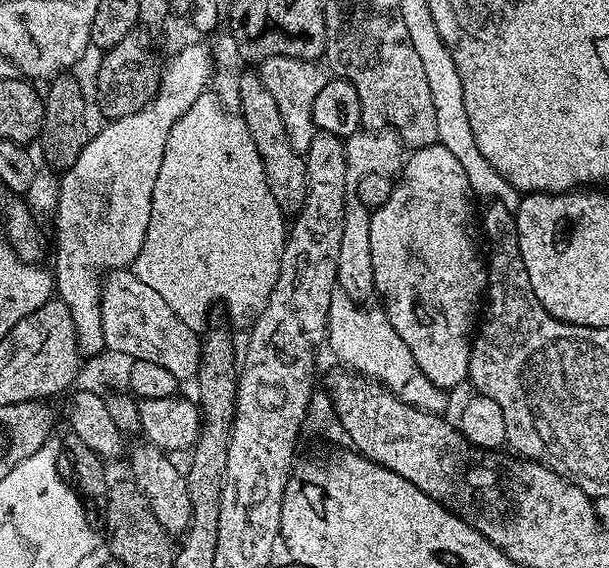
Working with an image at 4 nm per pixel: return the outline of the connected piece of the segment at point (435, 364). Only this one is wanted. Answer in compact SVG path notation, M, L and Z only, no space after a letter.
M440 143L413 150L405 158L400 172L402 178L397 178L392 195L370 215L374 285L377 296L382 296L387 319L396 335L408 343L421 376L442 389L450 389L465 382L470 372L472 330L486 291L480 221L476 213L474 217L475 198L460 159Z

